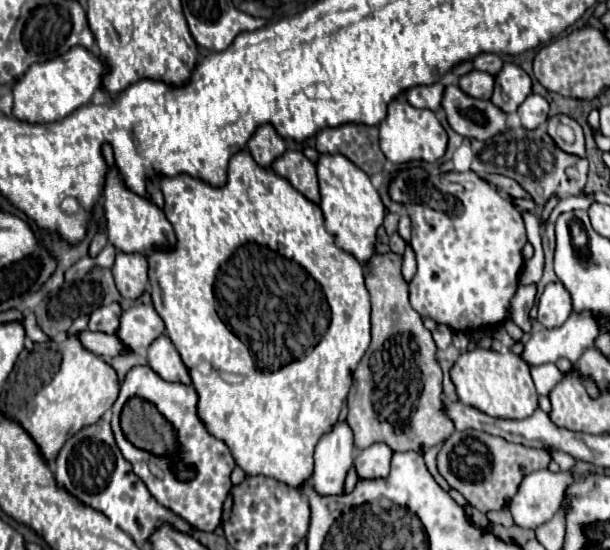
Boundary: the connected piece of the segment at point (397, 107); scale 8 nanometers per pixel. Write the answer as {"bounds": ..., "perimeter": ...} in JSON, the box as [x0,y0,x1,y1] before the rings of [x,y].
{"bounds":[380,98,448,164],"perimeter":[[[398,98],[388,106],[386,120],[380,122],[380,148],[394,164],[406,162],[436,162],[444,156],[448,134],[432,110],[420,110]]]}

